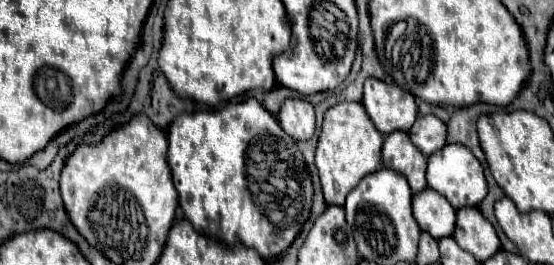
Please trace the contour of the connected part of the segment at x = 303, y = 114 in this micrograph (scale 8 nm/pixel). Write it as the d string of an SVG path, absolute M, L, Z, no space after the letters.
M287 98L277 114L277 120L293 140L309 140L315 132L313 106L301 98Z

